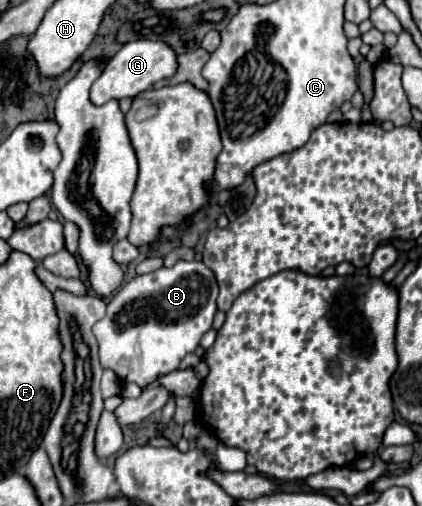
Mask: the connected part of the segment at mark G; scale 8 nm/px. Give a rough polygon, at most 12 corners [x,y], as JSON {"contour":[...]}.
{"contour":[[139,39],[117,51],[91,101],[135,97],[173,77],[177,55]]}

